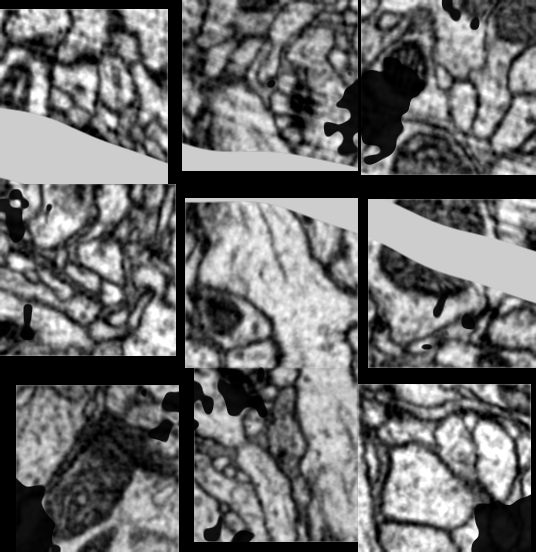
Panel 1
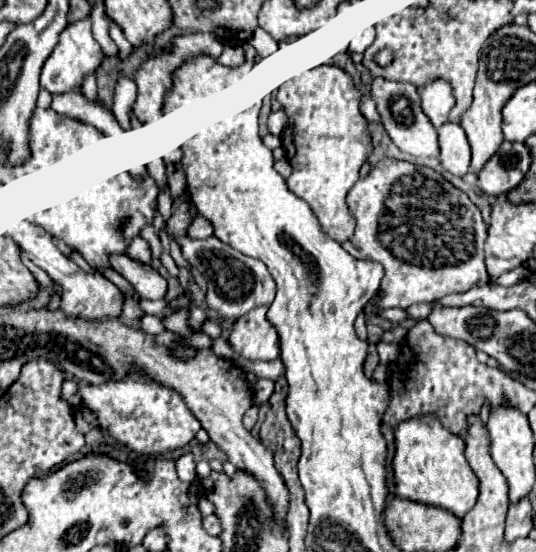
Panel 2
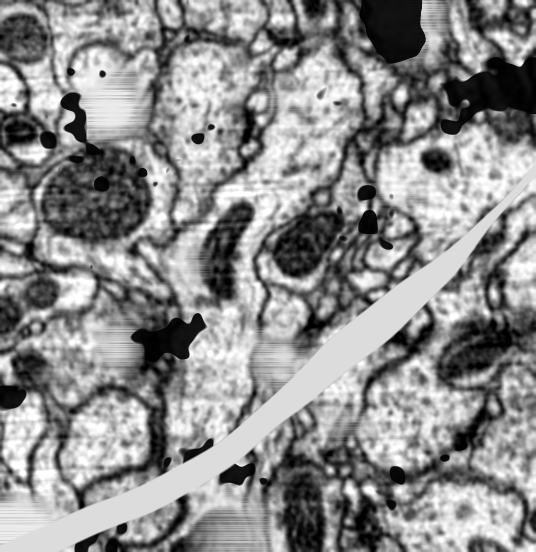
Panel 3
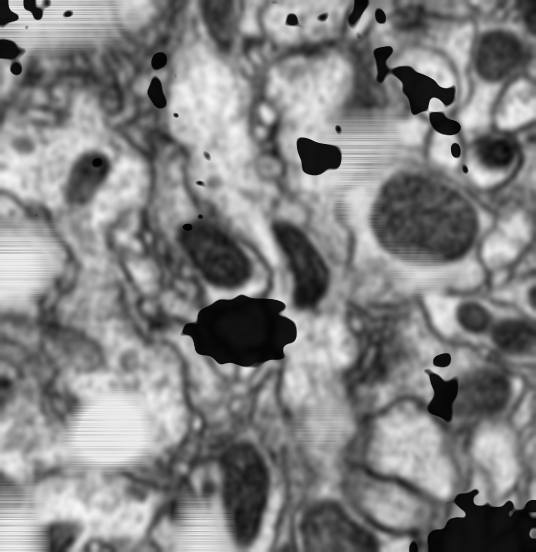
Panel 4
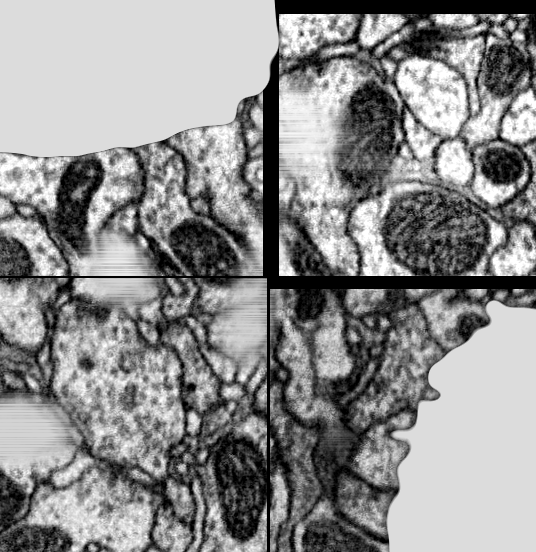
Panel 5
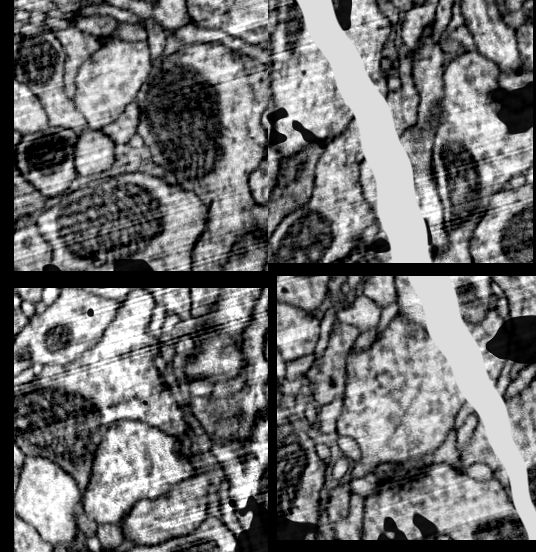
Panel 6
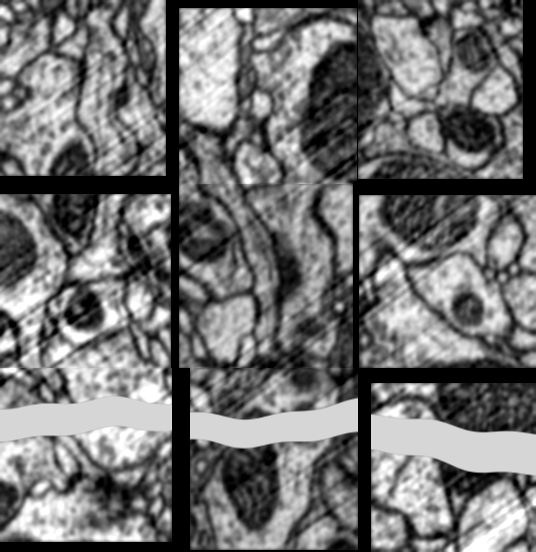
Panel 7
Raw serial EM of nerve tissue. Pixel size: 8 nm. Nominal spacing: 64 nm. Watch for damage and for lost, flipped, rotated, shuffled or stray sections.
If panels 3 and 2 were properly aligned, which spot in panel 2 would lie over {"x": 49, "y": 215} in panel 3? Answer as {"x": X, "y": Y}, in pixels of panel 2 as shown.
{"x": 473, "y": 249}

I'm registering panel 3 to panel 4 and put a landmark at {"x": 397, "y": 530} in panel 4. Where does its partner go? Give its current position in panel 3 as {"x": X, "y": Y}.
{"x": 146, "y": 541}

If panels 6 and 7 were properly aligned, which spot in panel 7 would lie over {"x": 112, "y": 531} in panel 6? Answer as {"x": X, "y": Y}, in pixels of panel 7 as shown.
{"x": 431, "y": 545}

